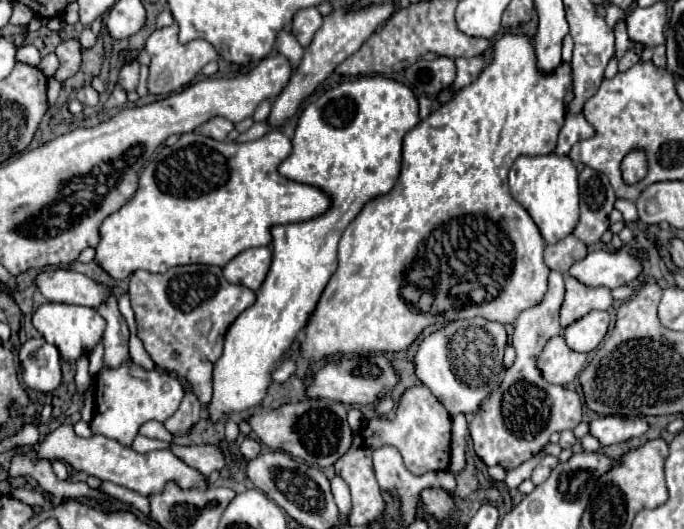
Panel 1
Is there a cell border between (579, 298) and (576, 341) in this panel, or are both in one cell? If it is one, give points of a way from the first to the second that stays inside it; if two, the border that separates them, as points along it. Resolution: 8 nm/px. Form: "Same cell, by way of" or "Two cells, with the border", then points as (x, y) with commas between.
Two cells, with the border (562, 328), (568, 327), (571, 323), (577, 322), (577, 319), (584, 317), (585, 315), (587, 315), (587, 313), (590, 313), (591, 311), (611, 311)

